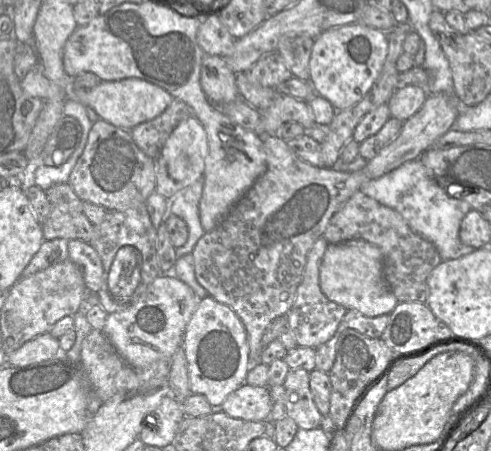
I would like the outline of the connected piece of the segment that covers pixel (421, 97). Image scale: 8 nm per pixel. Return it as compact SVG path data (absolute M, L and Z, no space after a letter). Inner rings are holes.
M416 85L397 88L387 103L391 117L402 122L408 120L421 109L427 95L425 88Z

